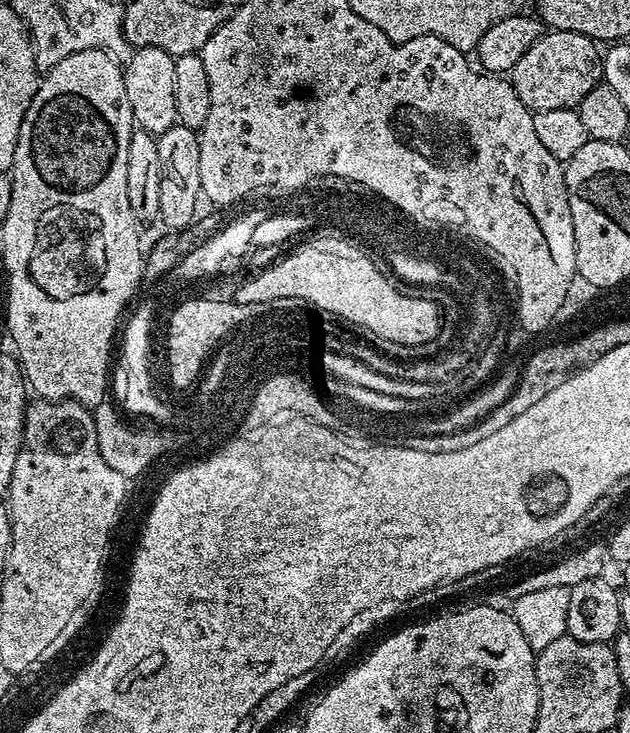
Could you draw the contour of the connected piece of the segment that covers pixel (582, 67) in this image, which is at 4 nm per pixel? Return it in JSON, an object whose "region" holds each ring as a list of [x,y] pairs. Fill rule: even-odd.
{"region":[[[545,31],[512,67],[510,83],[533,112],[576,108],[598,82],[597,41],[577,32]]]}

